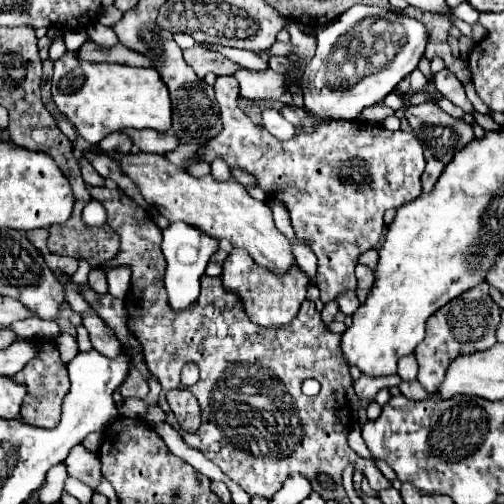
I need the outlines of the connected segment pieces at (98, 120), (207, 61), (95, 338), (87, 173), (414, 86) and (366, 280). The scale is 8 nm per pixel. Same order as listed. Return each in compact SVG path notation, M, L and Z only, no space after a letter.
M65 52L59 60L55 60L53 72L53 102L59 112L77 128L87 142L97 144L105 136L125 128L151 128L157 132L167 132L171 128L171 98L165 82L161 80L155 68L133 68L123 64L93 64L77 58L77 52Z
M195 44L193 48L189 50L183 50L183 56L185 56L185 62L197 72L199 78L205 78L207 72L213 72L217 76L233 76L237 70L241 70L239 64L231 62L229 58L225 58L223 54L215 52L215 50L207 50L203 44Z
M85 312L81 318L83 318L83 326L89 332L93 348L97 352L107 354L109 358L113 358L119 352L119 346L121 346L121 342L117 340L115 332L95 312Z
M83 156L78 158L78 164L81 168L81 174L86 184L91 186L104 186L104 179L93 168L91 163Z
M419 68L413 70L409 75L409 86L411 92L419 92L419 90L423 90L425 84L427 84L427 78L421 74L421 70L419 70Z
M359 264L357 266L357 270L355 270L355 274L357 274L357 286L359 288L363 288L363 290L369 290L371 286L373 286L373 278L375 278L375 274L373 274L373 270L371 268L367 268L367 266L363 266L363 264Z

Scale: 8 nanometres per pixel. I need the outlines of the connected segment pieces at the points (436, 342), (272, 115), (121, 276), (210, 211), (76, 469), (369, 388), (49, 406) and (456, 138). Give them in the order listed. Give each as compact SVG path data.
M487 284L467 290L463 296L447 302L433 316L429 316L427 334L423 342L415 348L415 358L419 362L417 380L429 392L429 396L435 394L451 358L457 358L459 354L473 354L475 350L489 350L497 342L495 330L499 324L499 316L501 316L501 310L491 300Z
M263 110L263 126L279 140L289 140L295 136L295 128L287 122L279 110Z
M115 266L113 270L109 270L107 272L109 294L115 298L125 298L129 292L129 280L131 280L131 270L127 266Z
M147 152L121 156L119 168L137 184L147 204L155 206L169 222L187 222L213 238L229 240L233 246L245 248L259 266L267 266L277 274L283 274L283 270L295 264L289 240L277 230L269 206L251 198L239 182L217 182L211 174L195 178L187 170L171 164L165 156Z
M79 444L79 446L71 448L65 464L67 464L69 476L85 482L93 490L97 488L97 484L101 480L101 462L99 462L99 454L97 452L89 452L87 448L83 448Z
M363 374L353 386L355 386L355 394L359 398L373 400L381 388L391 388L391 386L397 386L399 382L401 382L399 374L391 374L391 376L367 376L367 374Z
M51 342L43 344L37 358L27 362L25 368L19 374L15 374L15 380L27 384L27 402L23 402L23 406L21 406L21 418L31 426L55 428L61 418L63 398L69 390L69 376L67 376L67 370L59 358L55 344L51 344Z
M425 102L419 106L411 106L407 110L407 120L413 130L421 130L427 126L427 132L415 132L421 144L431 150L431 154L441 160L445 166L451 162L453 154L465 148L471 140L475 140L471 124L461 118L453 118L443 112L435 102Z

